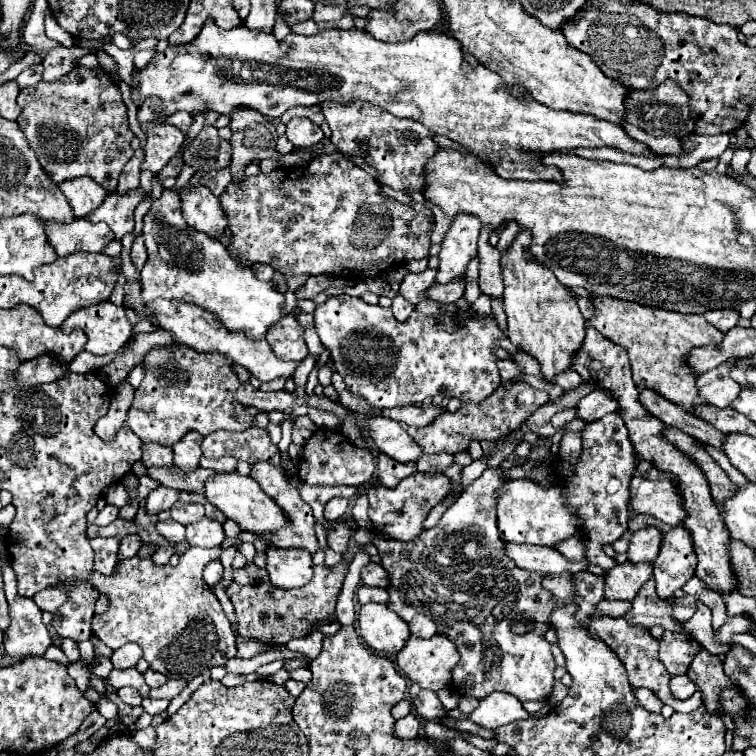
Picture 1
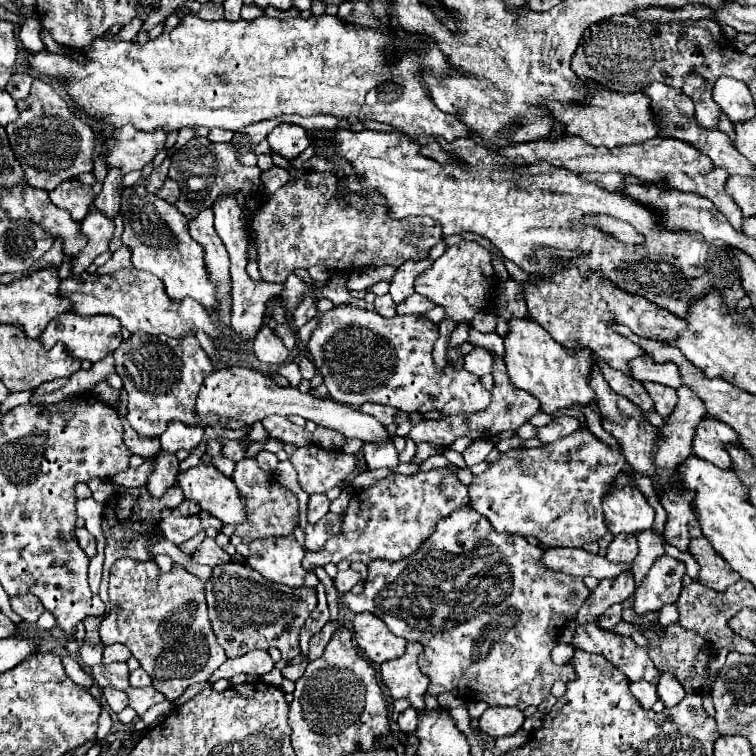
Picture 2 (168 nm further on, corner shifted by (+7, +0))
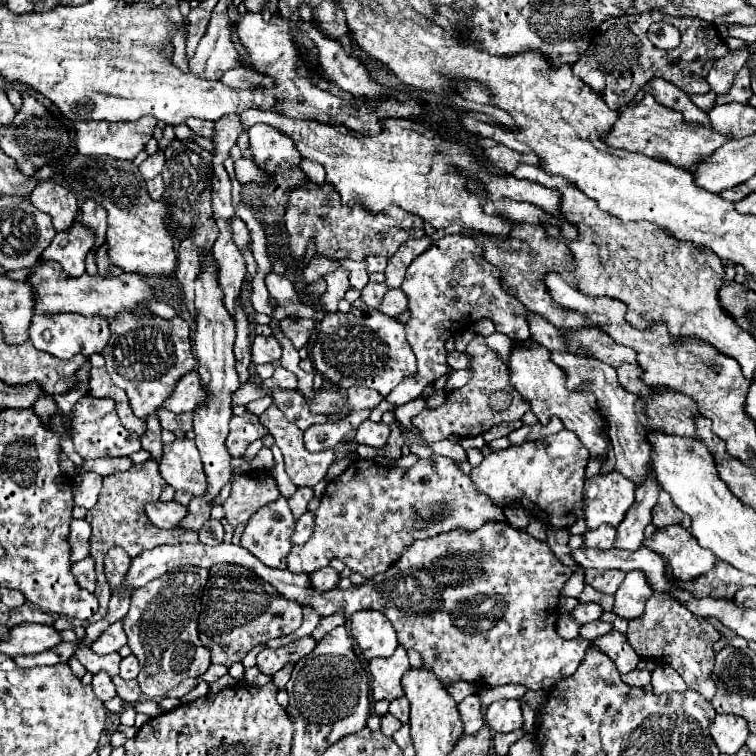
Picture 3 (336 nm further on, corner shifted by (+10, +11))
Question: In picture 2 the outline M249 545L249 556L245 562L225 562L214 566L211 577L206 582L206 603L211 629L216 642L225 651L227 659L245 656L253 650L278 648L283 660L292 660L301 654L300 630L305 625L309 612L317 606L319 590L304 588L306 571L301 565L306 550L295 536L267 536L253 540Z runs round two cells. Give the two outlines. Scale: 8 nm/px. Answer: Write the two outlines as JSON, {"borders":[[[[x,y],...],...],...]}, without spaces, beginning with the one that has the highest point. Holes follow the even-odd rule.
{"borders":[[[[267,536],[248,545],[249,556],[245,562],[263,578],[292,588],[304,584],[306,571],[301,560],[306,550],[295,536]]],[[[225,562],[214,566],[211,577],[206,582],[206,603],[211,629],[215,633],[216,642],[225,651],[227,659],[245,656],[253,650],[278,648],[283,660],[292,660],[301,654],[300,630],[305,625],[309,612],[317,606],[319,590],[301,587],[292,588],[284,584],[273,583],[253,571],[246,562]]]]}

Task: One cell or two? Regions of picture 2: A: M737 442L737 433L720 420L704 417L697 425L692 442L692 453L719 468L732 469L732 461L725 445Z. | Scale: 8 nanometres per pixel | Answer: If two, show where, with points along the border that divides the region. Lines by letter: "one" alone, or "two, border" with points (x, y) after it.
A: one

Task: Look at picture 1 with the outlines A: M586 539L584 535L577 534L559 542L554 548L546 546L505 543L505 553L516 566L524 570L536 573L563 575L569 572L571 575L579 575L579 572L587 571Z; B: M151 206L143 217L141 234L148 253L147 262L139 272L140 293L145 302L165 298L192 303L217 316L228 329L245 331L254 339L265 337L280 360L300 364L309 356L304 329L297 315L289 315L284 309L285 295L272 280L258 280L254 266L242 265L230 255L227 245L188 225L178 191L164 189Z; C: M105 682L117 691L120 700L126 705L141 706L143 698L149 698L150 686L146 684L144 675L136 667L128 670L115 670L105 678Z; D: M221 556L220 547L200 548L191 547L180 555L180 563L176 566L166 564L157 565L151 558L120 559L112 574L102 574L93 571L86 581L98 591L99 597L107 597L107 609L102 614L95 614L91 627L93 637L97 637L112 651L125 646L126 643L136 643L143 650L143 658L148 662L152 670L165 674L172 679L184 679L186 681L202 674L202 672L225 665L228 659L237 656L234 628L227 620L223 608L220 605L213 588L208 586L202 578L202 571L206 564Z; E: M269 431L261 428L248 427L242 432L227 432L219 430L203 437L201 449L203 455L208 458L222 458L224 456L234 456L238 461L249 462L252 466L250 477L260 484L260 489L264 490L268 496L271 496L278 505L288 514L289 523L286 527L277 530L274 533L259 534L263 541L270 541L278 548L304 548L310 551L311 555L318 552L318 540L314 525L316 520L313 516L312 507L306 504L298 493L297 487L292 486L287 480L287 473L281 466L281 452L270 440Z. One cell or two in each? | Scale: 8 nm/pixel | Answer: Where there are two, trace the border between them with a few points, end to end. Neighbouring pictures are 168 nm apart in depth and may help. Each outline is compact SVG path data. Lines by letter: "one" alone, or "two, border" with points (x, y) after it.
A: two, border (554, 548), (568, 560), (580, 561), (583, 558), (585, 559)
B: two, border (288, 315), (274, 323), (264, 334), (265, 336)
C: two, border (116, 690), (120, 687), (130, 686), (142, 698)
D: one
E: two, border (250, 464), (256, 461), (267, 461), (273, 465), (280, 465)

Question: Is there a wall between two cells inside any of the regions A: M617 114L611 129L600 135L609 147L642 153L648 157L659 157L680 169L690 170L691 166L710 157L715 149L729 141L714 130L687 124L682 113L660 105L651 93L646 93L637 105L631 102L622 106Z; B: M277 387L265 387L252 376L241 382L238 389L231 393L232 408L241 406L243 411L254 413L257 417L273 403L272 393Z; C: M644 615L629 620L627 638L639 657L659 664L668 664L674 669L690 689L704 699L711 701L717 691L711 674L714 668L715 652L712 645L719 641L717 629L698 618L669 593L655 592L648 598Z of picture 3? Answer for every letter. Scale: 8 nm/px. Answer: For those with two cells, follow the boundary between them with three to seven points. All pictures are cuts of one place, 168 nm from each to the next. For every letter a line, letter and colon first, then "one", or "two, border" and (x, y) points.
A: one
B: two, border (271, 395), (260, 396), (242, 407)
C: one

